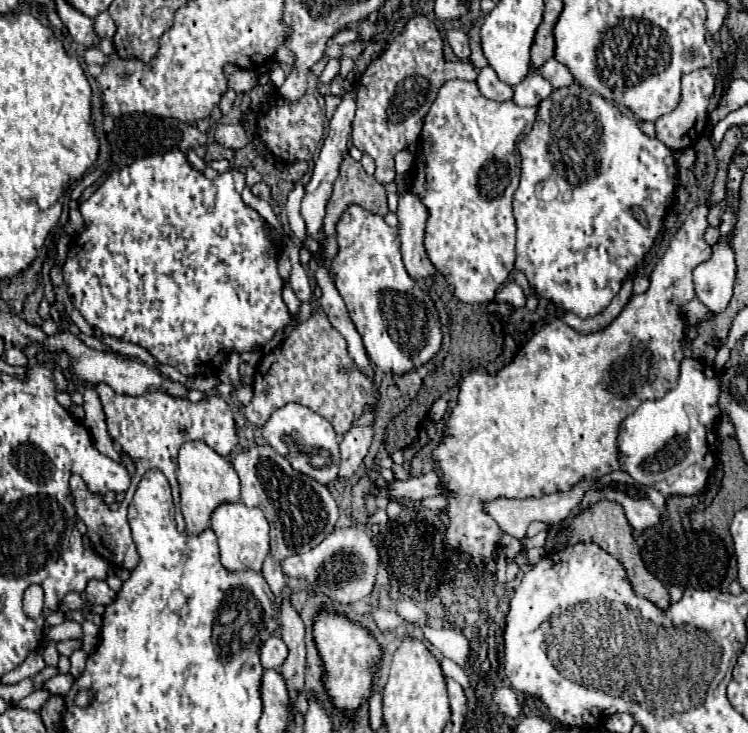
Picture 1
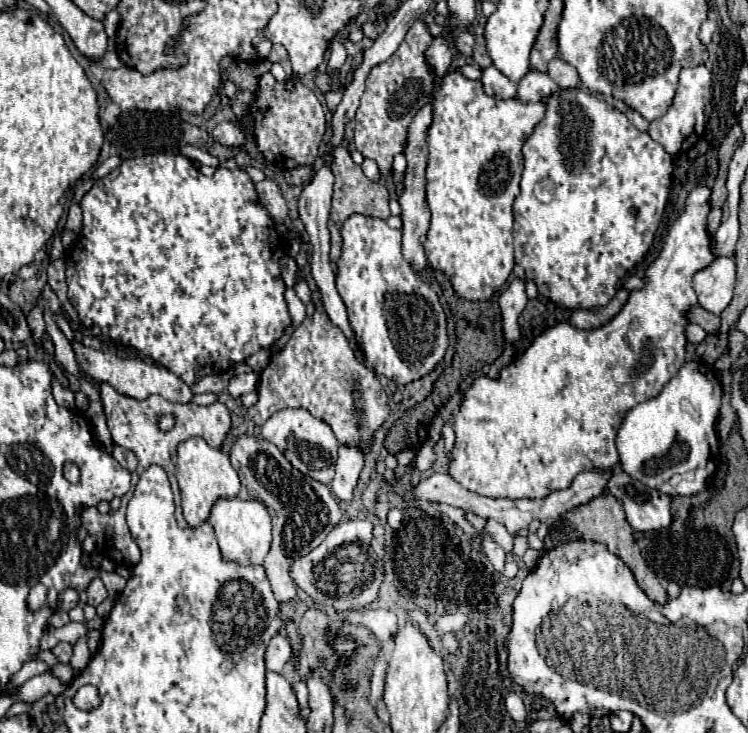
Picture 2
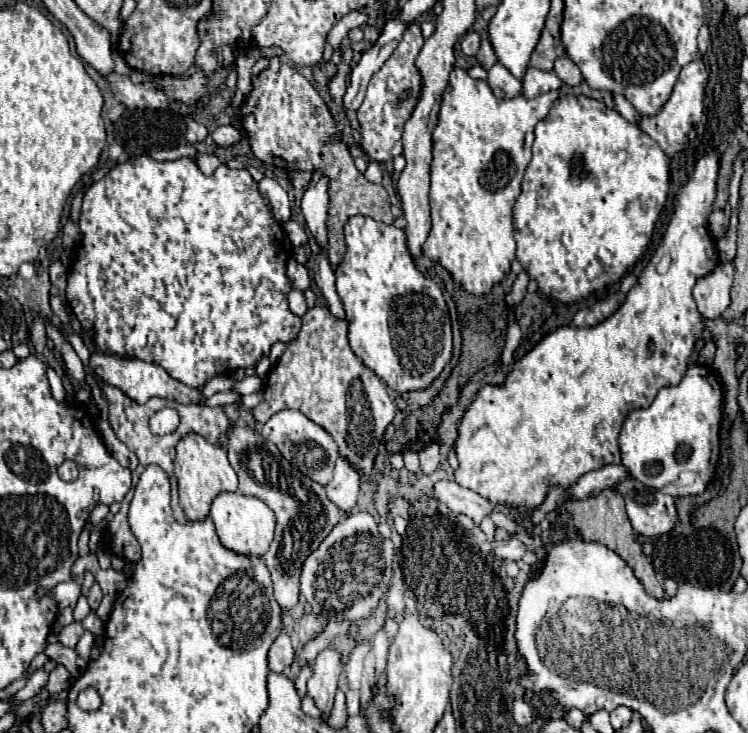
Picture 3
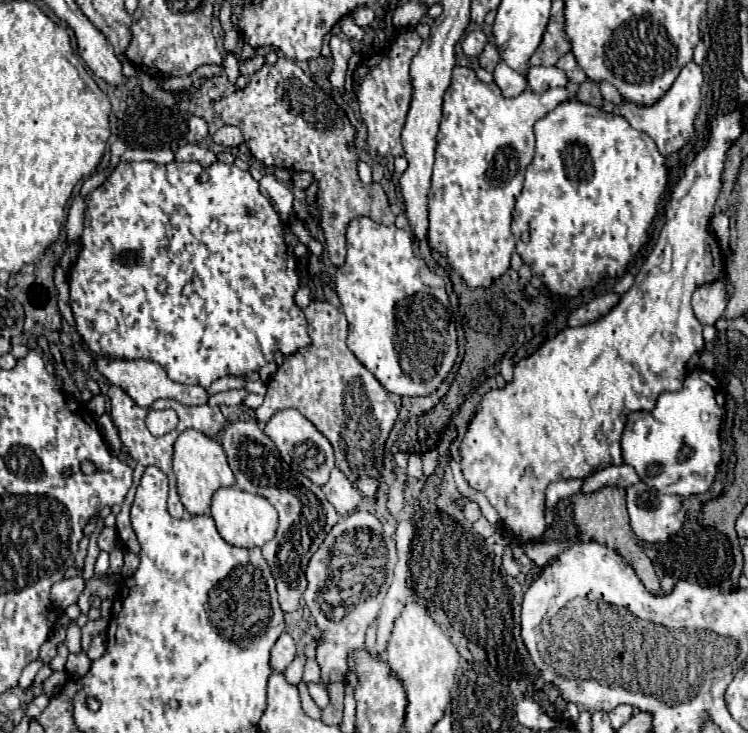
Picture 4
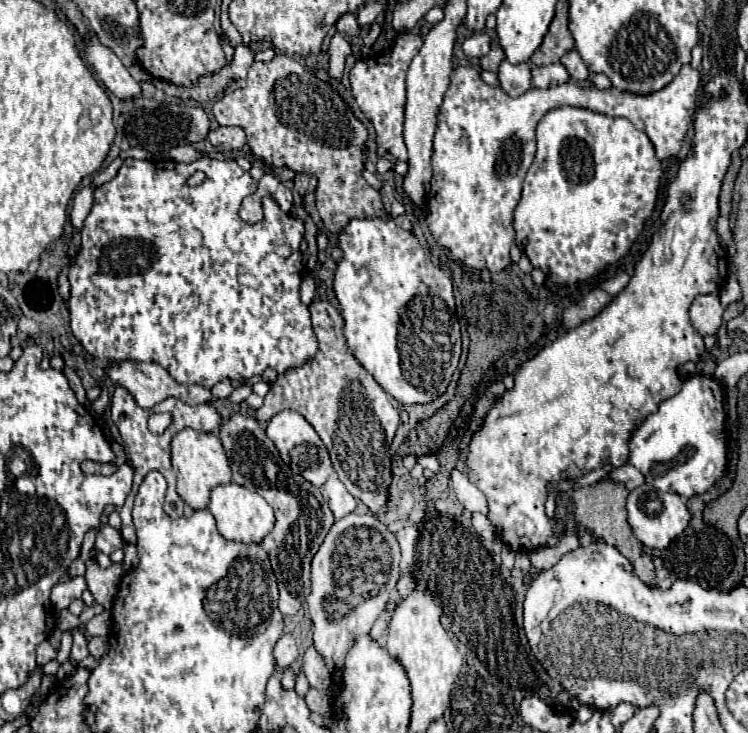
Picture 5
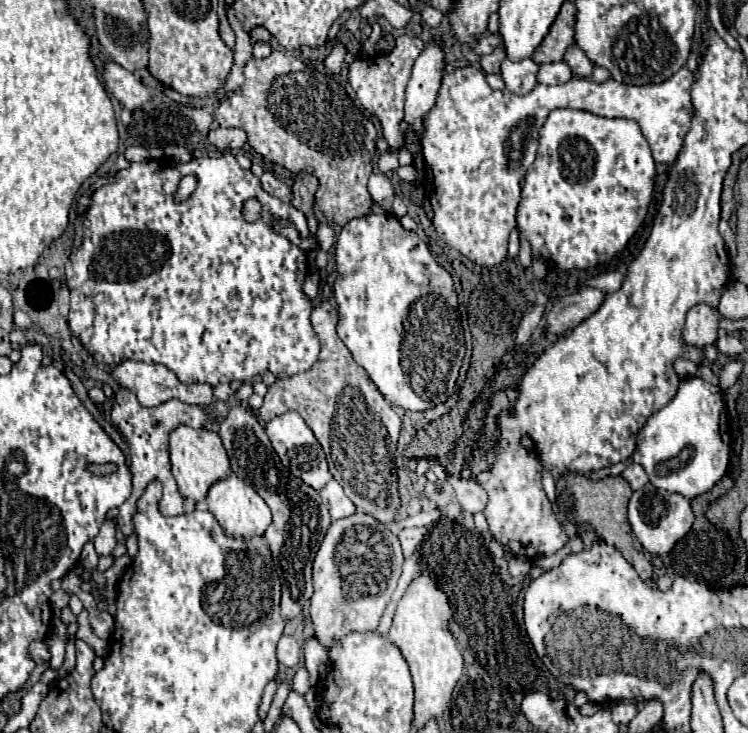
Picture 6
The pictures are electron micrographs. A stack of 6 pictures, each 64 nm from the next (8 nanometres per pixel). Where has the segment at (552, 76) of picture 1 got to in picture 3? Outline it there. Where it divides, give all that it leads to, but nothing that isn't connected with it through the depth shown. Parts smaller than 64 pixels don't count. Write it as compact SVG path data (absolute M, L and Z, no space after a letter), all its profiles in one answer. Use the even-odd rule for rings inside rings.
M560 56L554 62L554 72L560 76L560 80L564 80L564 84L568 86L578 86L584 78L582 72L578 70L578 66L568 58L568 56Z

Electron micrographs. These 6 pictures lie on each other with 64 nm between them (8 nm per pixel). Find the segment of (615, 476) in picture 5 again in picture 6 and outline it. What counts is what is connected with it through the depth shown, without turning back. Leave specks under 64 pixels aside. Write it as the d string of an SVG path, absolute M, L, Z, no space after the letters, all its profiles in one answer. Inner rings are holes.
M640 464L628 466L628 468L622 472L622 476L630 482L632 490L640 490L644 484L648 484L648 474L644 472L644 468L642 468Z

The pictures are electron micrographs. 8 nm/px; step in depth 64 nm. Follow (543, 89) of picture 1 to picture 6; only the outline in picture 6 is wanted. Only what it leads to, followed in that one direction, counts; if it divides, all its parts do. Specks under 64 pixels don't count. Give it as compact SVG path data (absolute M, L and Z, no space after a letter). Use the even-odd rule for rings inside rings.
M552 62L552 64L542 64L538 70L538 82L540 84L564 84L572 78L570 66L562 62Z

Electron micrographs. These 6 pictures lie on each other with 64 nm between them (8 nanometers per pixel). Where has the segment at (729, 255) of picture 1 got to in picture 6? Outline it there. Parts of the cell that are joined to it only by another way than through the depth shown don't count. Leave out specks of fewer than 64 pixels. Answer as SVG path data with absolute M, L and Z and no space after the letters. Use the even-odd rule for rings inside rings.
M698 304L686 316L686 324L682 328L682 342L688 348L698 348L704 352L706 346L716 342L718 320L718 312L712 312L712 308L708 308L706 304Z

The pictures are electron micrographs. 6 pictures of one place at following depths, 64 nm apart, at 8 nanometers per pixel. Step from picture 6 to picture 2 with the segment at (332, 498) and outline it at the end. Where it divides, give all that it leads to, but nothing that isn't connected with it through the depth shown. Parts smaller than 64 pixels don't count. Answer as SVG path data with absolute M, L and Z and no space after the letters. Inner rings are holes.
M340 446L338 462L336 462L336 476L330 484L330 492L336 500L346 502L346 504L352 502L362 466L364 466L364 454L358 448Z

